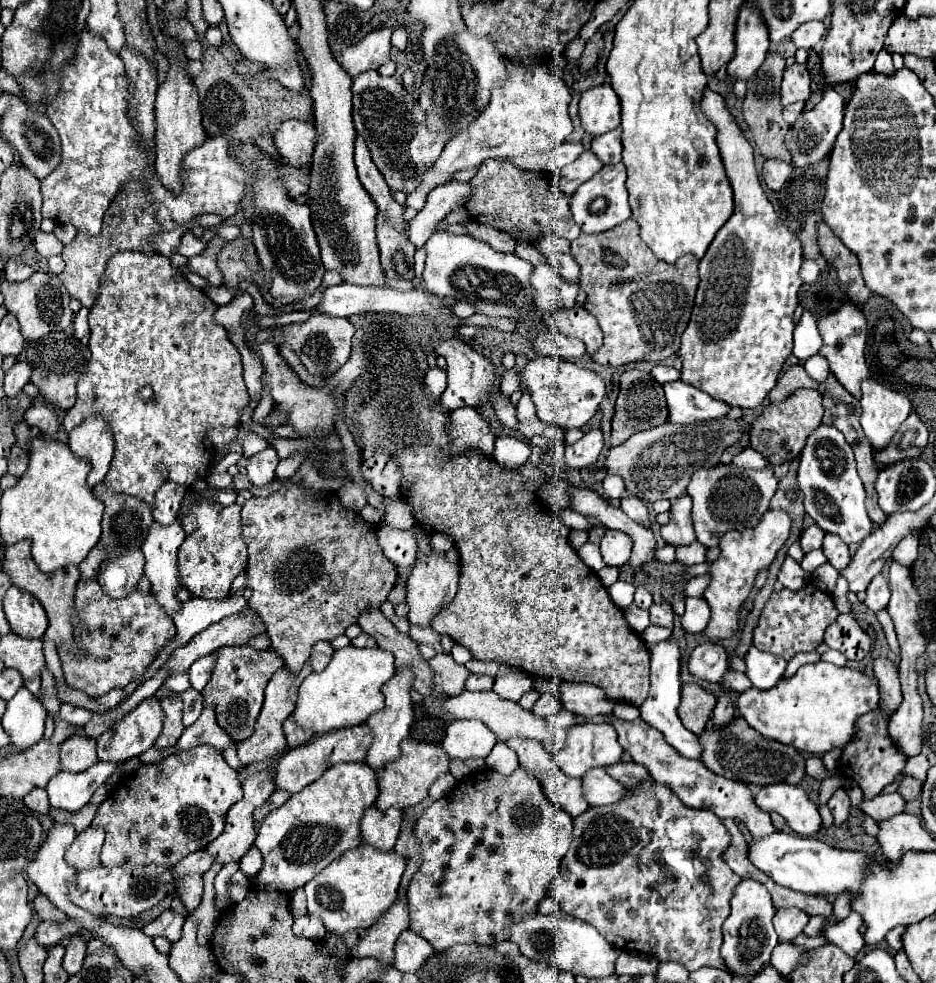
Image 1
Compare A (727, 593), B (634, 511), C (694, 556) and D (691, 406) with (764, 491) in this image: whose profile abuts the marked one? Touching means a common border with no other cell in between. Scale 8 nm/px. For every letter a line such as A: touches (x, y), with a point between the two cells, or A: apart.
A: touches (741, 529)
B: apart
C: touches (702, 543)
D: apart

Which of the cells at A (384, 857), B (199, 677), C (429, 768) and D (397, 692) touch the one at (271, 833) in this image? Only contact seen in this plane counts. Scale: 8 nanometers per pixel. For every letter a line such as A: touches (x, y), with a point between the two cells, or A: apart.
A: touches (330, 863)
B: apart
C: touches (378, 787)
D: touches (370, 766)

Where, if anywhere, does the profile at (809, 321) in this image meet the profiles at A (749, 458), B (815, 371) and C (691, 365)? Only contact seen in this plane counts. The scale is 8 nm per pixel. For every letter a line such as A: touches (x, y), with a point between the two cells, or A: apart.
A: apart
B: touches (809, 356)
C: touches (793, 336)

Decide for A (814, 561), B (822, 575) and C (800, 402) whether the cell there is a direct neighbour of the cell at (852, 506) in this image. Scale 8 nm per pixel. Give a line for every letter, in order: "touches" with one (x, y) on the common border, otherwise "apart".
A: apart
B: apart
C: touches (806, 439)

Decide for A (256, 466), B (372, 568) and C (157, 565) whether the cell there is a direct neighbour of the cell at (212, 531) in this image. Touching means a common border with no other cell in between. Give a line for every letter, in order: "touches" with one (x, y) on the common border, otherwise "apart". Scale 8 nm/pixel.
A: apart
B: touches (244, 539)
C: touches (177, 554)

